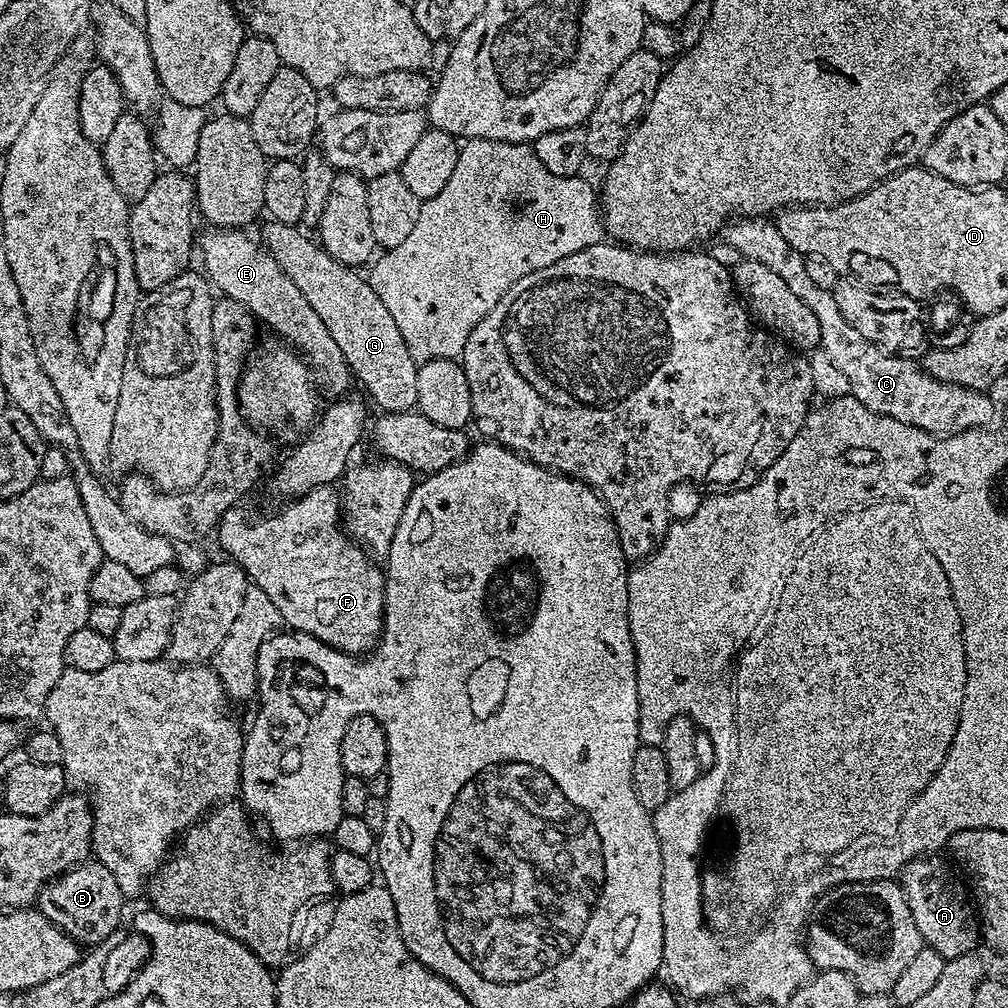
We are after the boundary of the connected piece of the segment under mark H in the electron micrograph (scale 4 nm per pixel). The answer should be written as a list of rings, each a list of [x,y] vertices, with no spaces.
[[[468,140],[461,147],[458,162],[454,162],[450,182],[442,186],[442,194],[434,194],[434,198],[421,203],[414,231],[396,249],[375,257],[370,283],[374,294],[378,294],[386,310],[390,310],[417,365],[431,360],[451,360],[463,357],[474,326],[498,306],[502,294],[506,294],[518,278],[554,266],[558,258],[578,254],[578,250],[586,250],[586,246],[601,243],[605,236],[597,189],[592,189],[584,178],[550,174],[550,170],[538,162],[532,144]]]

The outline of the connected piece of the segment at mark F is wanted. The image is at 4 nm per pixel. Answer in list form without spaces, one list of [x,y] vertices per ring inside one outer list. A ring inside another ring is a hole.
[[[332,486],[314,488],[304,496],[298,496],[283,506],[285,508],[281,512],[274,513],[272,517],[244,516],[243,507],[232,508],[220,519],[218,537],[220,536],[221,546],[232,555],[229,557],[244,569],[249,581],[255,587],[260,588],[262,594],[270,597],[270,602],[274,602],[274,606],[278,606],[278,614],[281,621],[291,631],[310,634],[314,638],[321,640],[326,646],[336,648],[339,652],[348,652],[351,656],[362,656],[371,652],[379,644],[380,633],[384,630],[384,581],[386,576],[381,569],[379,572],[374,565],[368,564],[368,560],[370,561],[369,553],[346,535],[342,527],[342,500],[338,495],[337,489]]]

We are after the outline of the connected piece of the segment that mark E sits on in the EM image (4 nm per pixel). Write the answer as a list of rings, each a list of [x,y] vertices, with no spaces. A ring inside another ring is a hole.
[[[212,228],[201,240],[199,237],[198,252],[204,255],[203,271],[207,279],[221,297],[242,302],[257,321],[264,323],[265,320],[277,332],[277,337],[287,341],[303,357],[319,387],[323,391],[325,388],[329,397],[343,397],[352,388],[354,377],[342,350],[338,350],[338,342],[334,342],[330,330],[326,330],[326,322],[322,322],[314,306],[306,302],[306,294],[286,278],[276,259],[269,256],[256,240],[247,240],[244,234],[240,230]]]

